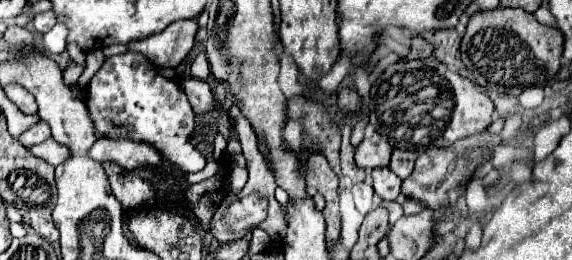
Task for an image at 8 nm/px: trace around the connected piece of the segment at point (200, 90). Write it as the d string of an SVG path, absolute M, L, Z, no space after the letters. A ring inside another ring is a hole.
M187 76L183 78L183 88L195 114L205 114L205 112L215 110L215 96L213 96L213 88L209 82Z

